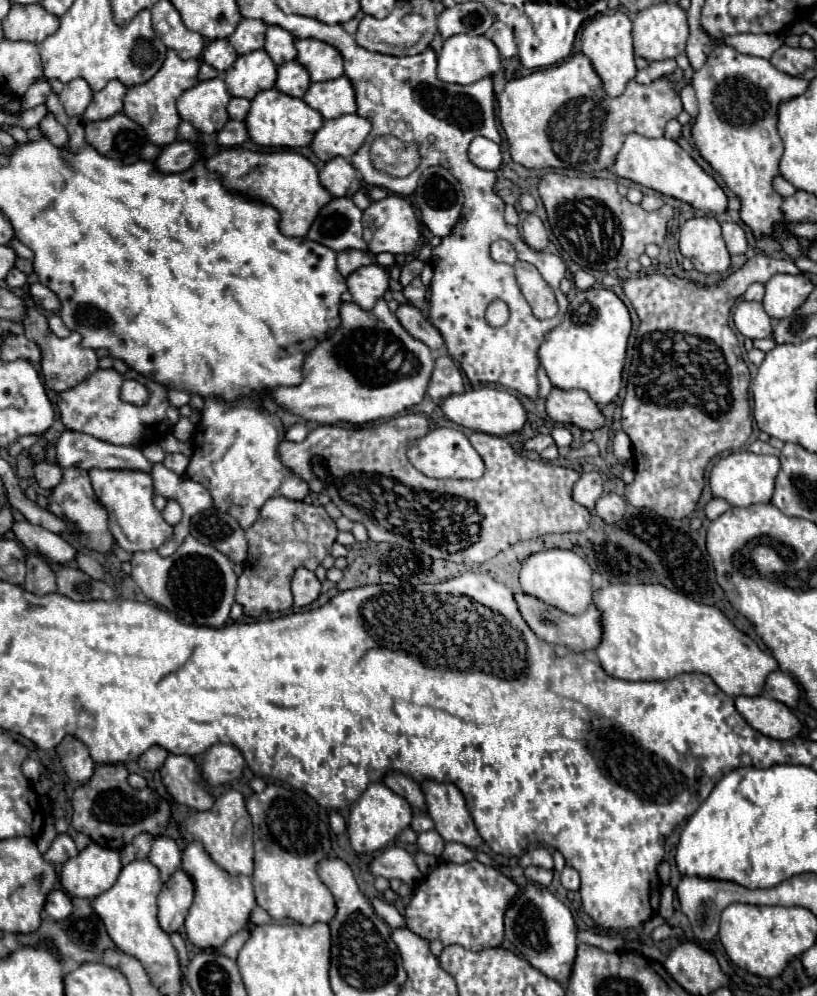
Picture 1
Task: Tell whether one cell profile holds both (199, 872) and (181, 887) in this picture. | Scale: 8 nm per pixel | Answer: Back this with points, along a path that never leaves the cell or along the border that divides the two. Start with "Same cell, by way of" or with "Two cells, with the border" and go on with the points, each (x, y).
Two cells, with the border (181, 868), (181, 871), (191, 878), (194, 887), (193, 902), (186, 916), (182, 931)

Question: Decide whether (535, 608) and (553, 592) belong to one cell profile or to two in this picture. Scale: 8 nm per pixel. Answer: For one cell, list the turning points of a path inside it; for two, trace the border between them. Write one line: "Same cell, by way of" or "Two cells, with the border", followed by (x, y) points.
Two cells, with the border (524, 592), (533, 597), (541, 598), (541, 601), (548, 602), (549, 605), (553, 605), (553, 607), (557, 607), (557, 609), (562, 611)

